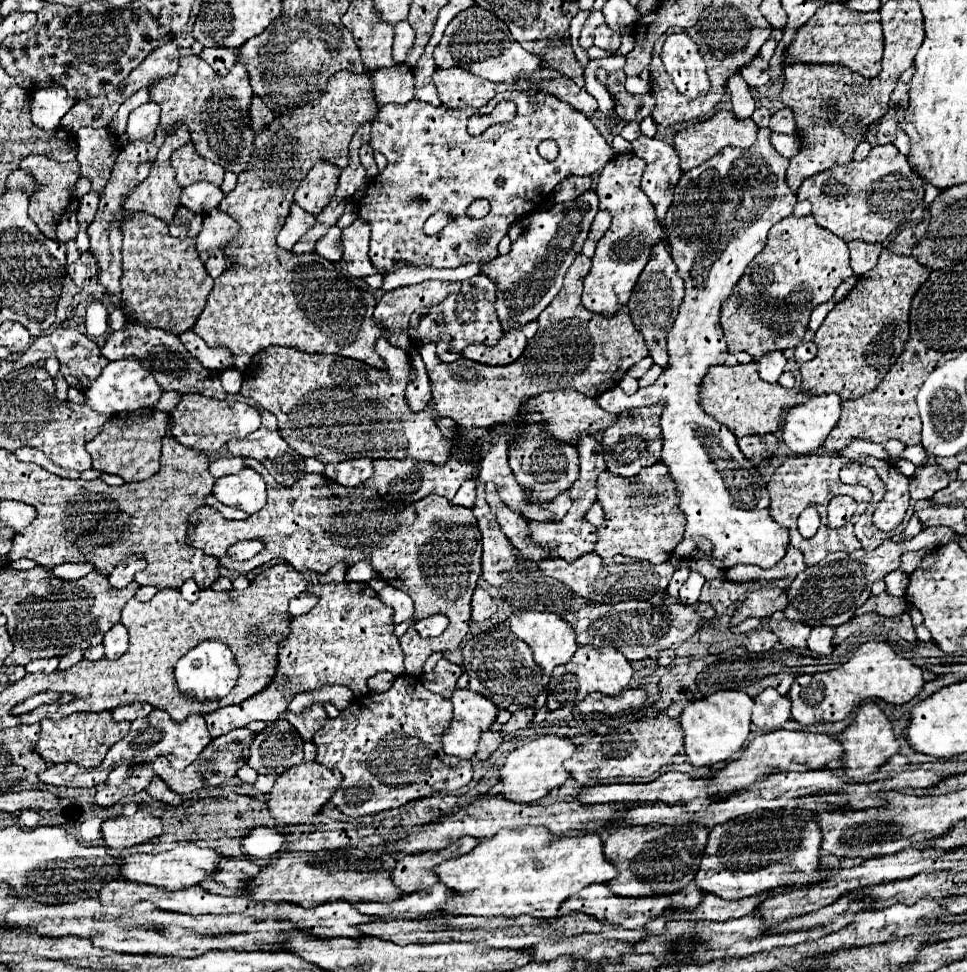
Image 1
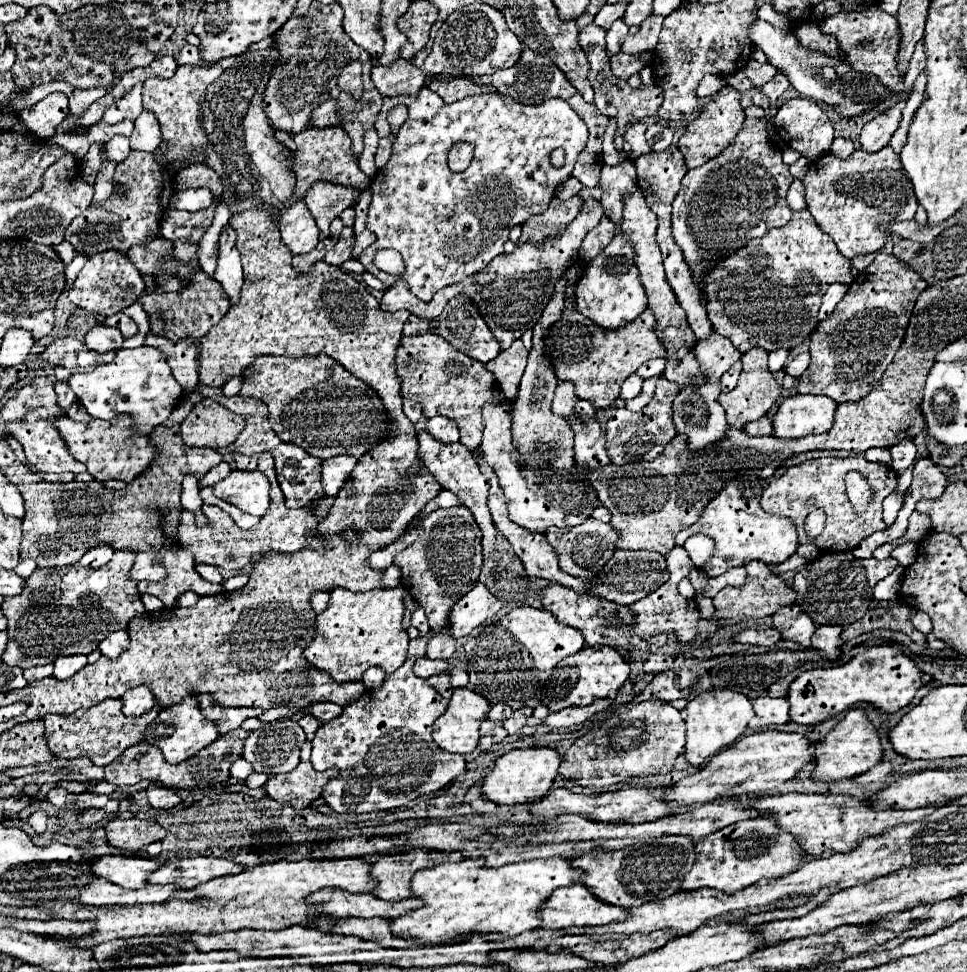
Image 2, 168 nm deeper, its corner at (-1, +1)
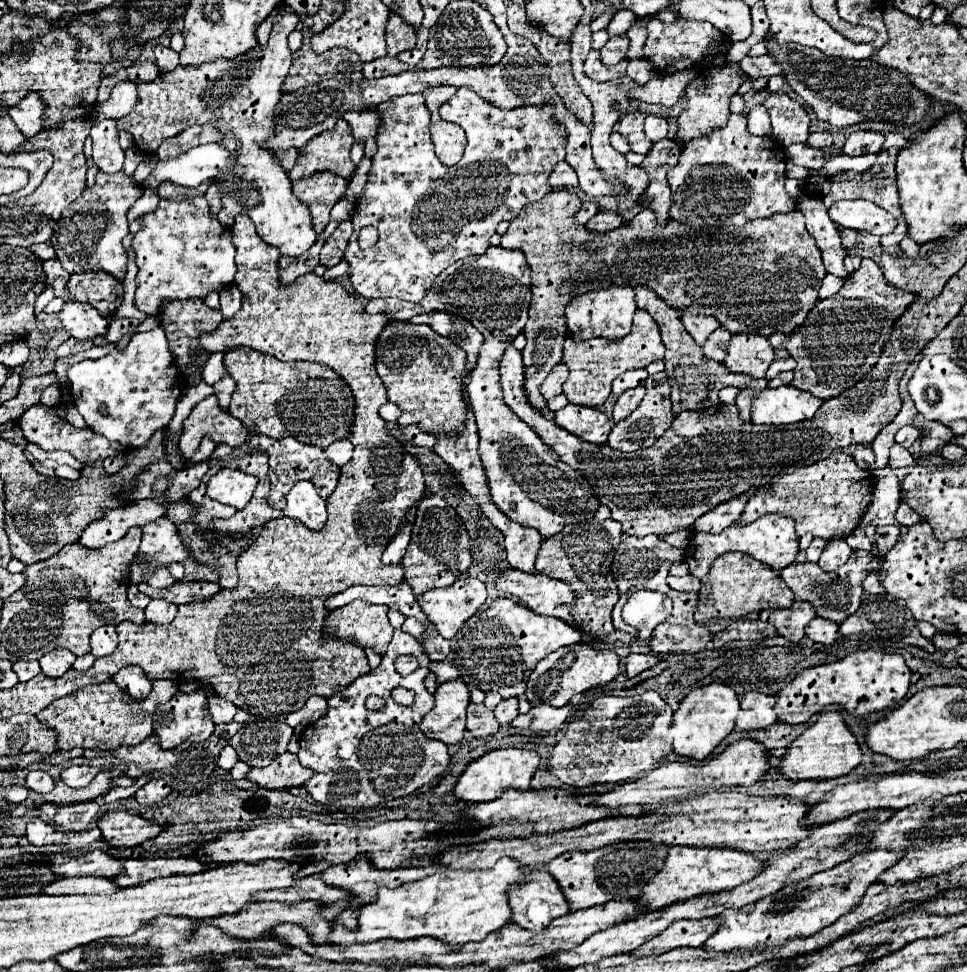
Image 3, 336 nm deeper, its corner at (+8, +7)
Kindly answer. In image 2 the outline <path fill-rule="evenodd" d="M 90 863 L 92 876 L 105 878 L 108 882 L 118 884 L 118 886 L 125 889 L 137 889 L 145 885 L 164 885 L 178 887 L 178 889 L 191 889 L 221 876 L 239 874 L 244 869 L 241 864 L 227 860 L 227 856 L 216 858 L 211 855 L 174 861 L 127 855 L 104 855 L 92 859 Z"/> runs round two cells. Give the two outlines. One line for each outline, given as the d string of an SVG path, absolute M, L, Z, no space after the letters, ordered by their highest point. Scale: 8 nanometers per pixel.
M104 855L91 863L92 876L105 878L121 888L137 889L147 885L146 876L163 863L161 858L143 858L127 855Z
M211 855L166 861L146 876L147 885L174 886L178 889L191 889L219 878L239 874L244 869L241 864Z

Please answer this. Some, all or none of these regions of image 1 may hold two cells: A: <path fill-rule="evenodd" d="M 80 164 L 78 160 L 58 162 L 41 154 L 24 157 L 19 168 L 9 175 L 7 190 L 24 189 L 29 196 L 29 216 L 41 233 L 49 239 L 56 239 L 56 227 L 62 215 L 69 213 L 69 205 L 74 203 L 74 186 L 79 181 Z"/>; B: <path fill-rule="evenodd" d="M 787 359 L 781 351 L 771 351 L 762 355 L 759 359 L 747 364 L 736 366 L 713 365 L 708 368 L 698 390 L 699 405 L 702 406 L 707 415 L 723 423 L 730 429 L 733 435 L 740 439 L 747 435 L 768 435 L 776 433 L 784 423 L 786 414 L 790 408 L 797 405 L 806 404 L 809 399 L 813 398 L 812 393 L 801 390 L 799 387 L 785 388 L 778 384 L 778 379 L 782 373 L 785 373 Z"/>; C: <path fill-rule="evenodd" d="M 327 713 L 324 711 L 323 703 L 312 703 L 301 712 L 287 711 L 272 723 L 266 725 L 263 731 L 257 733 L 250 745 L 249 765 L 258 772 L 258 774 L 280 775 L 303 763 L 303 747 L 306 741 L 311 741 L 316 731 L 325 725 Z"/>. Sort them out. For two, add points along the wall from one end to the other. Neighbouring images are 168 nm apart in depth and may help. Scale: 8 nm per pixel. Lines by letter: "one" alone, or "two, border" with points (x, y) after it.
A: two, border (19, 168), (27, 172), (34, 181), (35, 188), (31, 196)
B: two, border (754, 361), (758, 375), (763, 380), (777, 382)
C: two, border (281, 718), (297, 732), (304, 742)

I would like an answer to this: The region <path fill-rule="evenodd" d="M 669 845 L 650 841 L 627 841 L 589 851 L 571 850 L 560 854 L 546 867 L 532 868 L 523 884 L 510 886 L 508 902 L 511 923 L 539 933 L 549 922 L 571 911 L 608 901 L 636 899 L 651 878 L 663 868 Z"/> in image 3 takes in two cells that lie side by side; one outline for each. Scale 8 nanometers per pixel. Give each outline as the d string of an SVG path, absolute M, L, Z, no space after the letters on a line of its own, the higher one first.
M627 841L589 851L571 850L546 865L547 872L558 881L570 911L604 904L608 901L636 899L651 878L663 868L669 845L650 841Z
M545 867L532 868L523 884L510 886L508 902L511 909L511 923L534 934L544 930L548 923L555 920L555 918L571 914L568 902L558 885L558 881L555 881L555 878L547 872Z

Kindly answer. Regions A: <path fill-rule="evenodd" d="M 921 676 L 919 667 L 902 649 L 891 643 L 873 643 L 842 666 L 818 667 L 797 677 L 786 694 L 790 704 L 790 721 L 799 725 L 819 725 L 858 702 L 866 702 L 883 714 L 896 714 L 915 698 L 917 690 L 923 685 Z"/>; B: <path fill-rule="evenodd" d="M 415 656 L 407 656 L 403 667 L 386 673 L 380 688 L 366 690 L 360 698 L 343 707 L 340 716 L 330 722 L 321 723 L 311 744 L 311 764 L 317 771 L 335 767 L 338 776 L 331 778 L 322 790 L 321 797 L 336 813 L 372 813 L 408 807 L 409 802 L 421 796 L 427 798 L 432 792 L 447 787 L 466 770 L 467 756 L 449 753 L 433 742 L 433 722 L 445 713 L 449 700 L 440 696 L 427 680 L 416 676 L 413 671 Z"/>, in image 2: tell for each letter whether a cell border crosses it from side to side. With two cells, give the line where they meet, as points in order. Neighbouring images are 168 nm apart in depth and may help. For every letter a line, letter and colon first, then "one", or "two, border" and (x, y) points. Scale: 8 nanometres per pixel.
A: one
B: one

